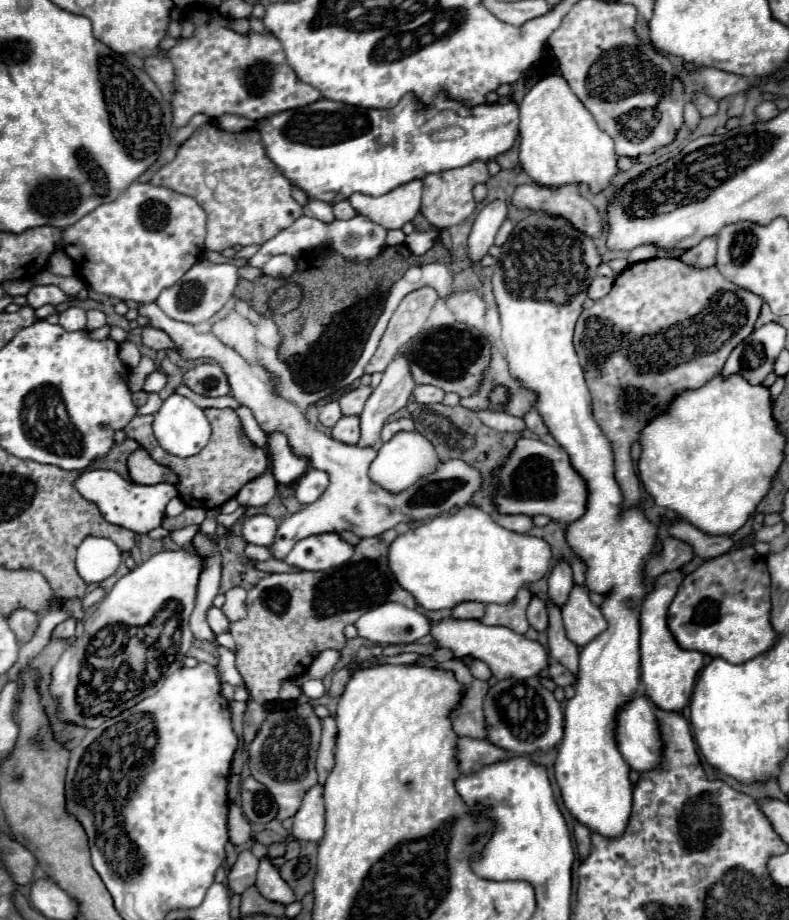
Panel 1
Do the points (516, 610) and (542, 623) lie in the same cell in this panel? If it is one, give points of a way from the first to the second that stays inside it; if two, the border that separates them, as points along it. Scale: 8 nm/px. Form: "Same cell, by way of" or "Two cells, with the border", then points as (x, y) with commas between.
Two cells, with the border (531, 627), (527, 619), (527, 609), (528, 604), (530, 603), (530, 600), (532, 599), (533, 595)

